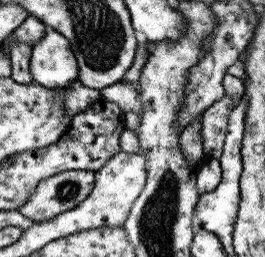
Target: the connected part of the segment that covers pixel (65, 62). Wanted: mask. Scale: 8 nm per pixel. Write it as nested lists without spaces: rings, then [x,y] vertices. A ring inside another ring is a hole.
[[[46,25],[45,35],[32,46],[29,62],[33,82],[56,89],[78,80],[79,66],[69,40]]]

